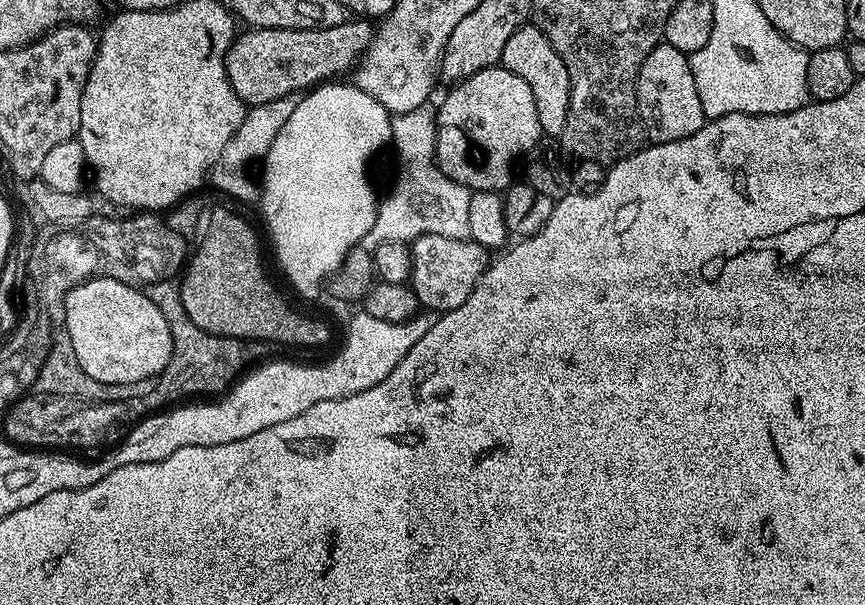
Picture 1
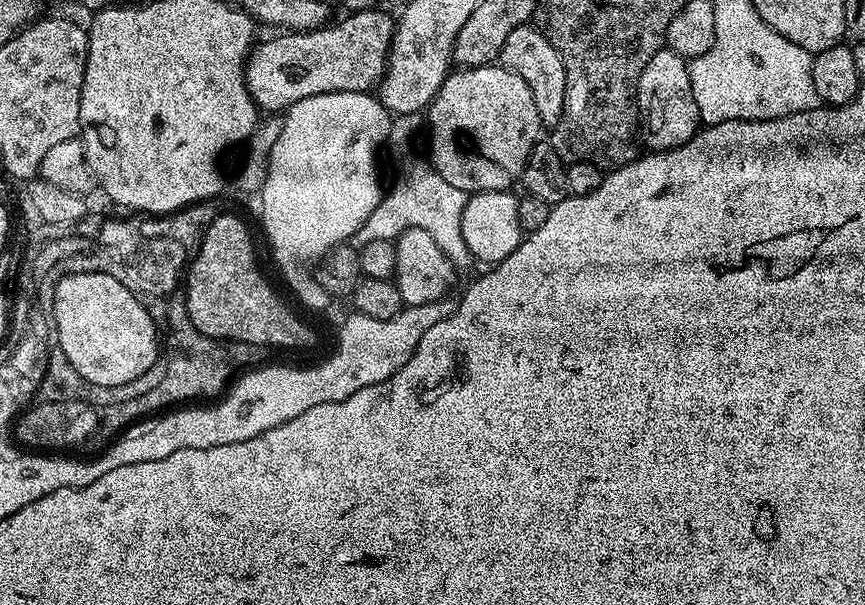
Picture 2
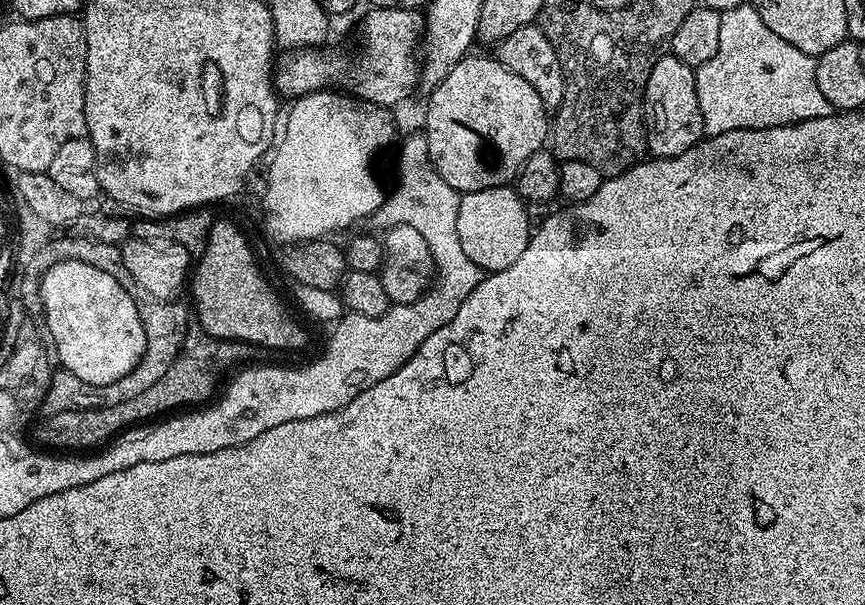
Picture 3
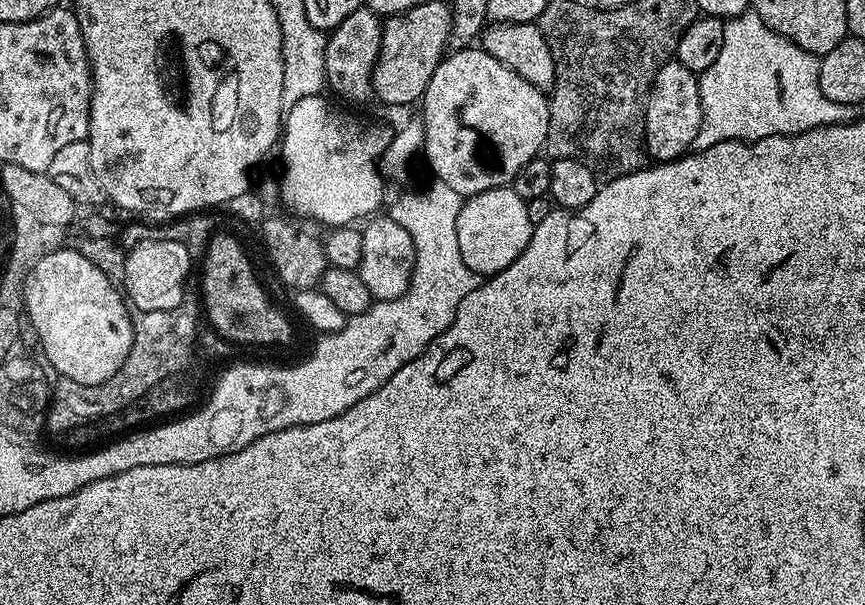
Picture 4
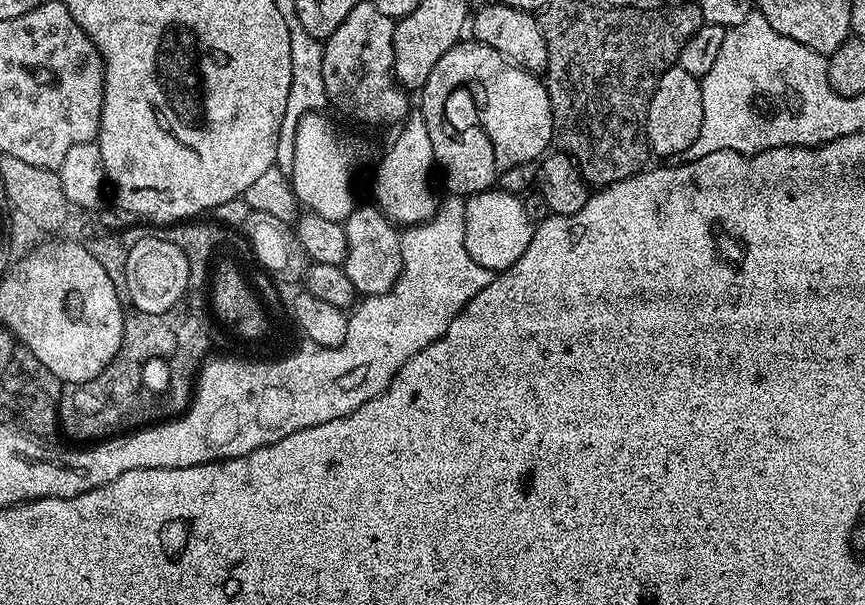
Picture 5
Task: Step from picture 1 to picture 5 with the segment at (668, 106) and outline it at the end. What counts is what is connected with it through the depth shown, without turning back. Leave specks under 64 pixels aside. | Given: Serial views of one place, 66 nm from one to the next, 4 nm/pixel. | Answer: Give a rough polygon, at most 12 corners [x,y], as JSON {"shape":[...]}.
{"shape":[[667,68],[650,98],[653,157],[680,158],[702,130],[694,74]]}

